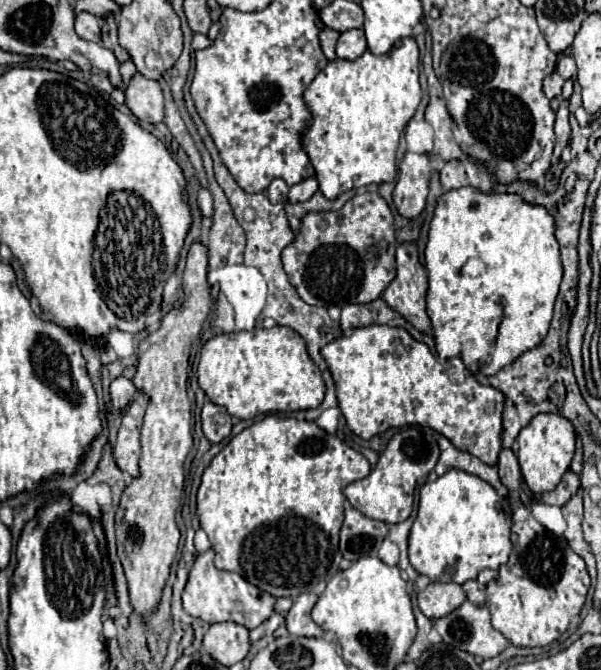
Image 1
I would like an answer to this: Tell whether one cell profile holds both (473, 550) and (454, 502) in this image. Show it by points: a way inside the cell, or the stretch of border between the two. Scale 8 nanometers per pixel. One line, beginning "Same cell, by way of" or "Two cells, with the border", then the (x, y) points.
Same cell, by way of (468, 546)

